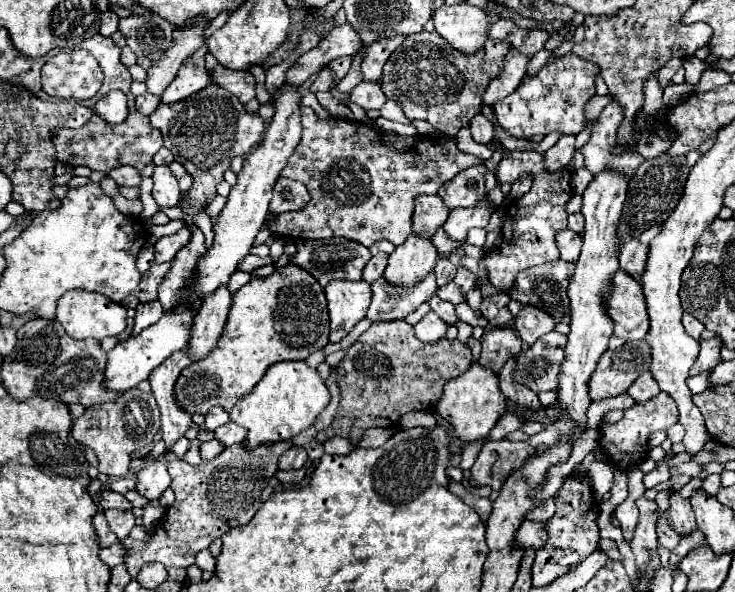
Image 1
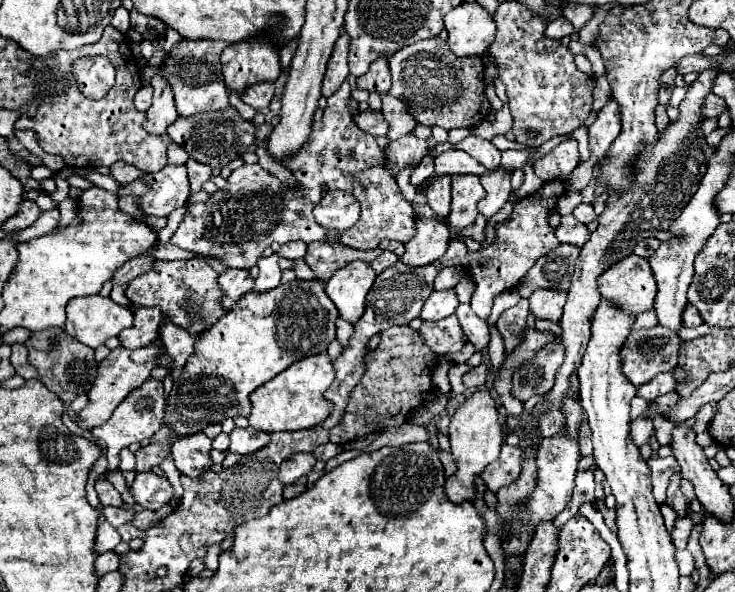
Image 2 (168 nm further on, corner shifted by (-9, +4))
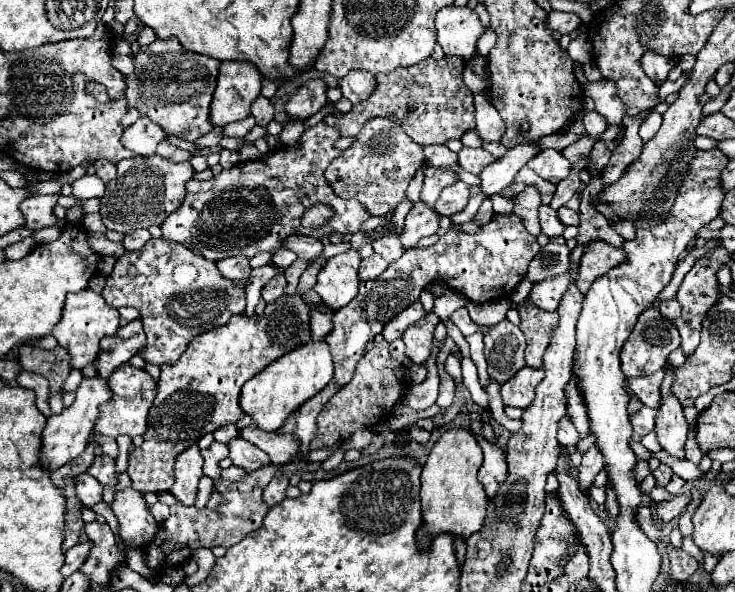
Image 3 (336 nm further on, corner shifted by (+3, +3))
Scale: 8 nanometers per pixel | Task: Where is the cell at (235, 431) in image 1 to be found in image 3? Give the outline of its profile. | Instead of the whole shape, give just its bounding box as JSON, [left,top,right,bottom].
[228,436,268,472]

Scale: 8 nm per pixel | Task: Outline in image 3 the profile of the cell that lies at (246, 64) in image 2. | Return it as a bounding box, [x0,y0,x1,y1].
[210,62,262,126]

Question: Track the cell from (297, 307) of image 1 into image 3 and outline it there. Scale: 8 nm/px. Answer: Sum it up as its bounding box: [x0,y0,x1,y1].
[142,294,312,454]

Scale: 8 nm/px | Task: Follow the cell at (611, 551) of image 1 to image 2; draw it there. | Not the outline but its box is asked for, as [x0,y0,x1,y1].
[596,500,617,534]

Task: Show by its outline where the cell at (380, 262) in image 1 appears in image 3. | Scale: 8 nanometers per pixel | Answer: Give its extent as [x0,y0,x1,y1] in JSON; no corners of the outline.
[358,254,388,280]

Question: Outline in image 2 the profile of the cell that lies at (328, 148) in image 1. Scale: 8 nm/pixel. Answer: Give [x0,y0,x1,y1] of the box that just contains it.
[170,81,416,269]

